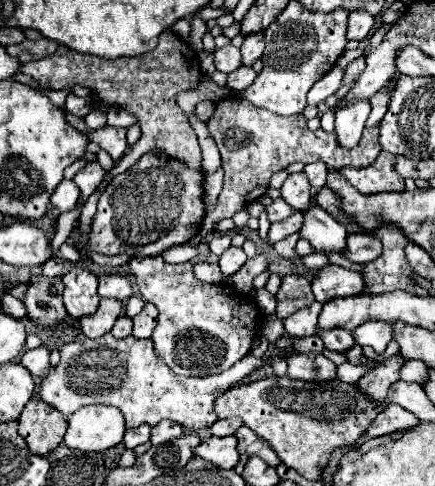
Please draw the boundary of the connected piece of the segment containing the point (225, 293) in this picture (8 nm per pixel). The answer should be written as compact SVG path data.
M161 256L131 258L129 264L135 274L143 300L157 306L157 326L153 330L155 354L179 376L211 376L229 370L235 362L245 358L251 350L253 338L259 336L261 312L251 300L239 298L227 284L203 284L195 278L191 264L167 264Z

